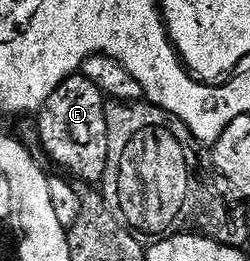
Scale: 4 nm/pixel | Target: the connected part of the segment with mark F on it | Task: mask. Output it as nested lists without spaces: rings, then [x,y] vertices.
[[[82,73],[72,74],[71,77],[65,79],[55,91],[53,96],[49,96],[49,100],[43,105],[42,110],[37,115],[37,129],[39,131],[39,141],[42,149],[47,149],[47,154],[59,166],[64,166],[68,170],[68,175],[76,174],[83,182],[95,182],[95,184],[102,183],[103,177],[107,172],[107,117],[105,116],[105,96],[97,88],[97,84],[93,84],[93,80],[83,77]]]

